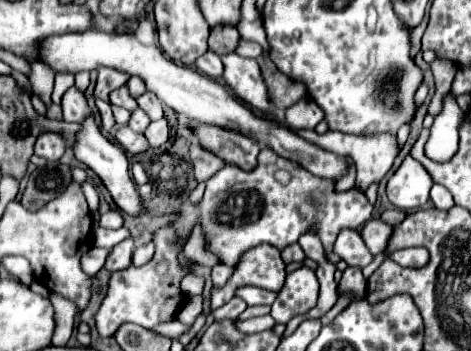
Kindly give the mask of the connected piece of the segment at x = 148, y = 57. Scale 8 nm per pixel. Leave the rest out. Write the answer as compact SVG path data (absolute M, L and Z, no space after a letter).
M86 30L86 32L72 32L72 34L60 34L60 36L48 36L36 44L38 48L38 60L46 66L50 66L56 74L68 72L92 72L100 66L108 66L114 70L122 70L130 76L140 76L150 92L154 92L166 106L170 106L174 112L206 124L216 124L230 130L240 130L244 134L250 134L254 140L264 142L274 152L282 154L284 158L294 158L298 164L306 166L312 174L318 174L320 178L334 178L338 180L346 172L346 162L342 156L336 156L334 152L322 150L304 138L292 134L284 126L278 126L266 118L256 116L248 106L238 102L224 86L216 80L206 78L194 68L178 66L172 60L168 60L160 46L146 46L142 44L134 34L128 32L98 32L98 30Z

